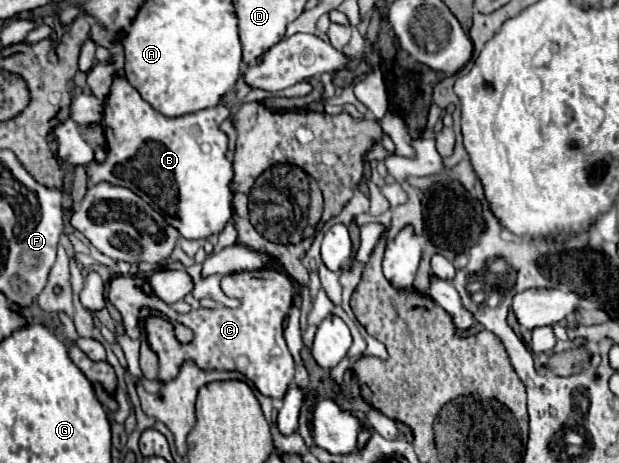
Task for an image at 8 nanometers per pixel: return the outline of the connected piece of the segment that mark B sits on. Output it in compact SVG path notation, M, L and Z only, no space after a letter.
M125 77L113 81L111 93L105 99L105 161L97 167L97 161L87 163L87 177L91 183L107 181L111 185L127 187L147 201L155 211L159 211L185 239L207 239L219 233L227 221L231 221L231 177L233 169L227 159L227 135L219 129L221 121L229 117L225 105L201 109L181 117L163 117L147 101L141 99L137 89L133 89Z

